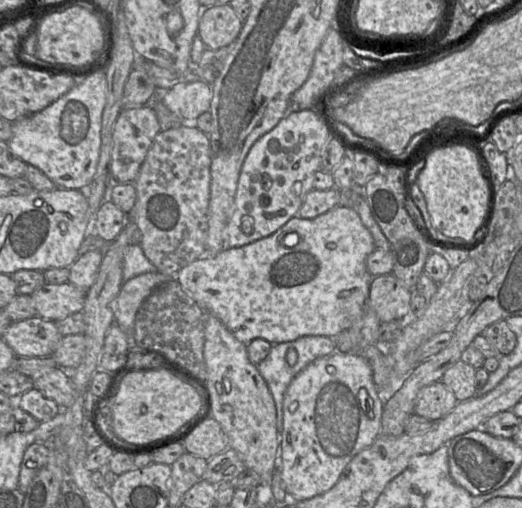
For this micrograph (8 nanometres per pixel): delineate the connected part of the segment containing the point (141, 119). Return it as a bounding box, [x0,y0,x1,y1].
[112,105,161,183]

